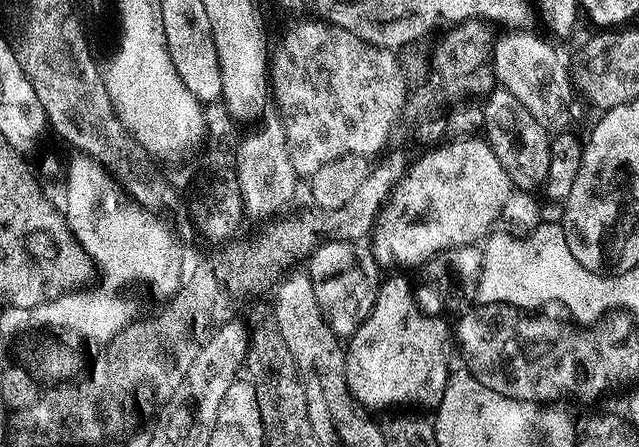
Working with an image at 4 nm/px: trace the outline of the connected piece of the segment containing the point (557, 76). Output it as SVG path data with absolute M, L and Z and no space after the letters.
M512 29L501 34L492 48L490 67L496 70L496 79L500 82L497 84L503 90L514 93L550 133L559 133L569 126L568 118L572 115L572 76L559 53L546 40L532 33L528 29Z

